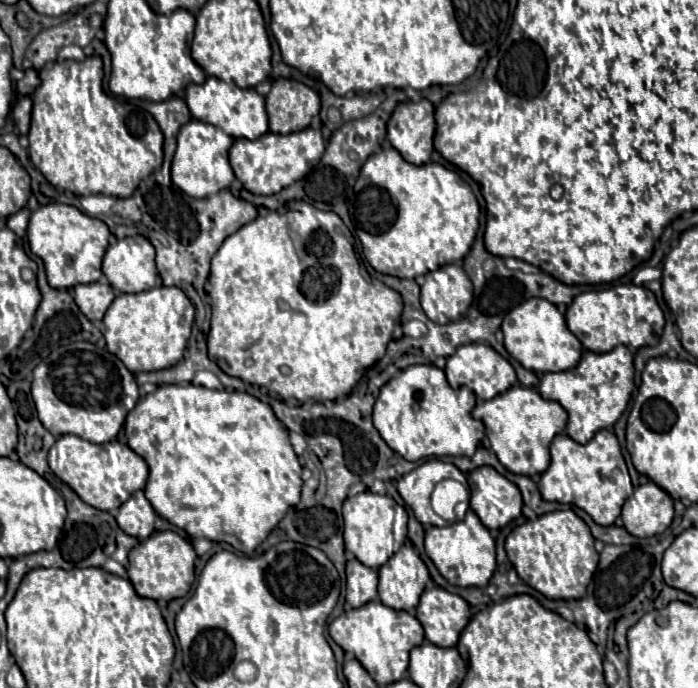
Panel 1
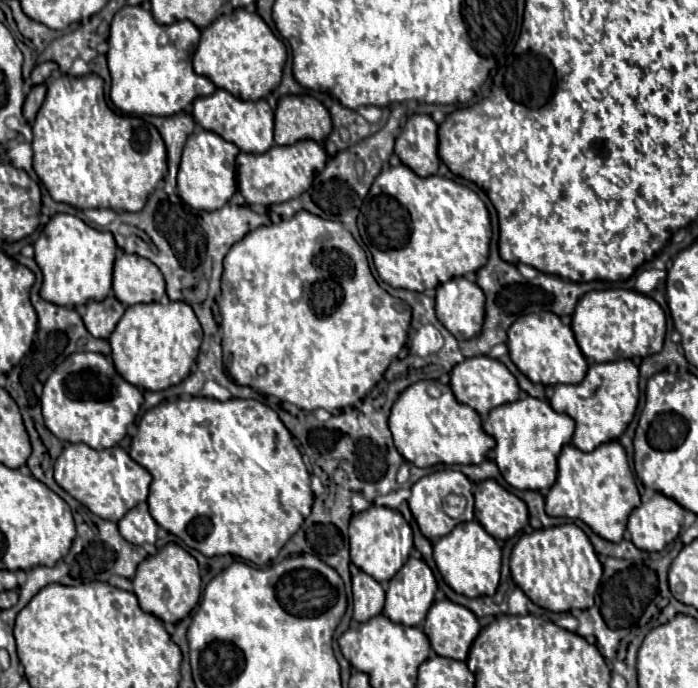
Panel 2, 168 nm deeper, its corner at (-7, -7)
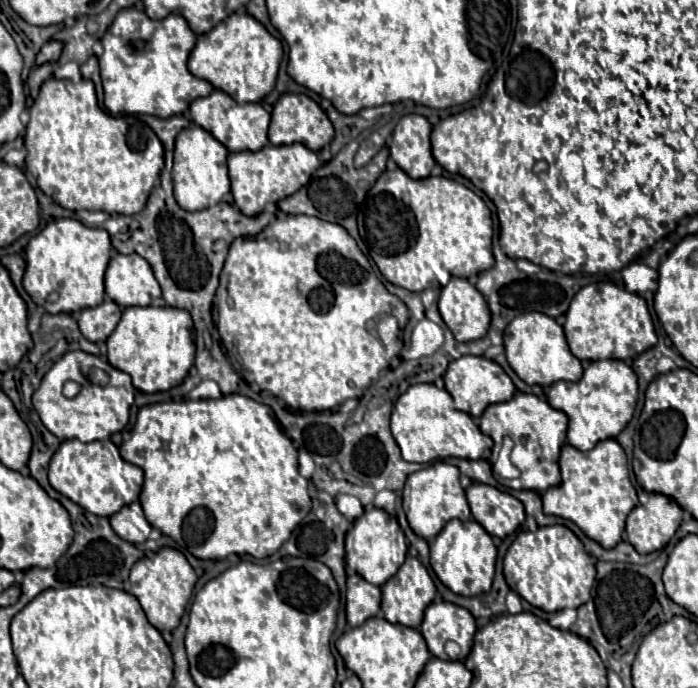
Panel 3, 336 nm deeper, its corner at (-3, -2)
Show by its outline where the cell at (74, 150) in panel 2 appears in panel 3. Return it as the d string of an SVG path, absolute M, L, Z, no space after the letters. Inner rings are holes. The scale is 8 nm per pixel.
M49 78L47 82L43 82L41 86L41 92L37 96L37 100L33 102L33 108L29 110L29 124L27 124L27 134L25 134L25 150L27 150L27 156L25 156L25 166L27 166L27 172L35 178L37 186L49 196L53 198L59 206L63 208L69 208L69 210L103 210L103 212L109 212L109 214L137 214L143 210L145 202L147 202L147 196L155 184L155 180L159 178L159 172L163 170L163 144L159 142L157 134L143 122L139 122L137 126L143 126L143 130L139 132L133 132L131 130L131 124L125 120L125 118L117 118L117 116L111 116L111 114L105 114L99 106L97 106L97 96L95 96L95 86L91 80L81 80L81 82L71 82L71 80L59 80L59 78Z

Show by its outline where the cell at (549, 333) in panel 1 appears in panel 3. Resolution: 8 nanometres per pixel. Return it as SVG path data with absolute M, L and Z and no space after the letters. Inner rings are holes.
M527 312L515 316L503 334L504 351L509 366L517 372L517 376L527 384L549 386L559 380L577 382L583 376L581 362L571 354L563 328L543 312Z

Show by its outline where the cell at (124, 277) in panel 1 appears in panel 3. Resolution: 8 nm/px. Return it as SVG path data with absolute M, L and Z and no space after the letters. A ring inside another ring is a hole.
M115 254L105 272L105 292L119 306L149 306L161 296L153 268L139 254Z

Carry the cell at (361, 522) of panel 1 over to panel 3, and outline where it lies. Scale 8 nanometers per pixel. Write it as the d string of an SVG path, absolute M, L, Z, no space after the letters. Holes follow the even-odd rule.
M367 506L363 516L359 516L345 534L345 550L347 550L345 560L357 574L361 574L367 582L375 586L383 586L405 561L408 545L395 516L381 508Z

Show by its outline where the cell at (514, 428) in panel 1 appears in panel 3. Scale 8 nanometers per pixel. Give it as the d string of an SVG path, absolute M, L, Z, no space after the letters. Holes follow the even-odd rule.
M517 392L507 402L487 406L487 410L479 418L479 428L483 430L483 434L491 436L495 444L501 444L505 436L509 436L515 442L511 452L511 462L515 468L519 468L521 476L515 480L499 478L503 486L515 490L543 492L561 482L557 460L561 446L567 442L567 414L563 414L561 410L551 408L545 400L537 398L535 394Z

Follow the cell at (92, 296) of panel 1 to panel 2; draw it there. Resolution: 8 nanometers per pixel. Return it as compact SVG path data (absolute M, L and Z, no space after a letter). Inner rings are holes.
M109 293L105 301L89 301L89 305L85 307L83 323L93 337L109 339L123 313L125 307L115 299L113 293Z

